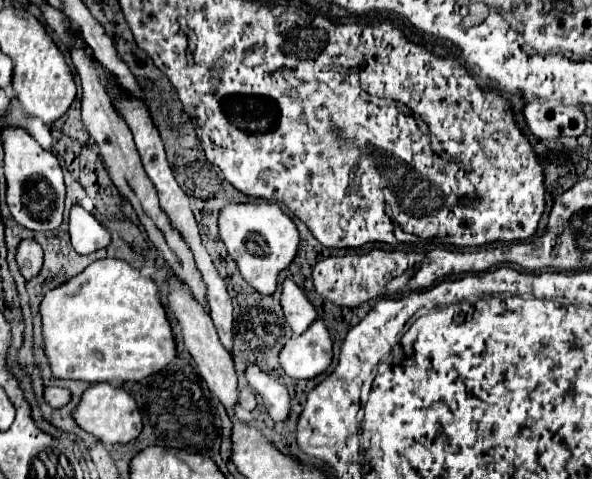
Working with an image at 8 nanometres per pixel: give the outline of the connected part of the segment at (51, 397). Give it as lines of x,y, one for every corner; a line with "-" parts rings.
49,386
49,388
45,388
43,398
45,398
45,402
51,408
61,408
61,406
65,406
69,402
69,392
65,388
53,388
53,386

